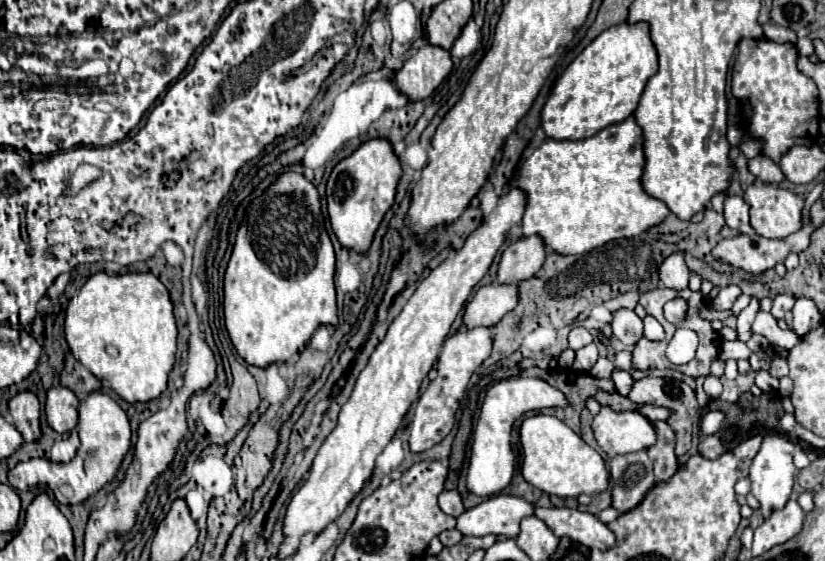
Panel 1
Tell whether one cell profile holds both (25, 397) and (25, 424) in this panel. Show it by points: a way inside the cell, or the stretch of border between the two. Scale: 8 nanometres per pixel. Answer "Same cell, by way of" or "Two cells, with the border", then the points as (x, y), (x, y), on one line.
Same cell, by way of (21, 409), (24, 424)

